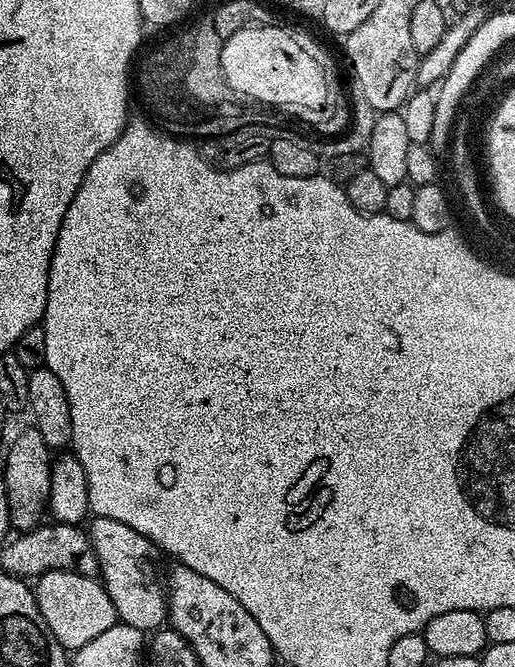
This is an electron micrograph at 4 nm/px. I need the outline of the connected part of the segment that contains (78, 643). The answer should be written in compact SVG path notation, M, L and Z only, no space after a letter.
M45 572L35 581L34 591L38 610L42 618L46 618L50 634L54 634L66 650L75 650L86 646L86 642L94 642L98 634L110 630L110 626L118 622L114 602L110 602L110 594L106 594L99 579L77 572Z

